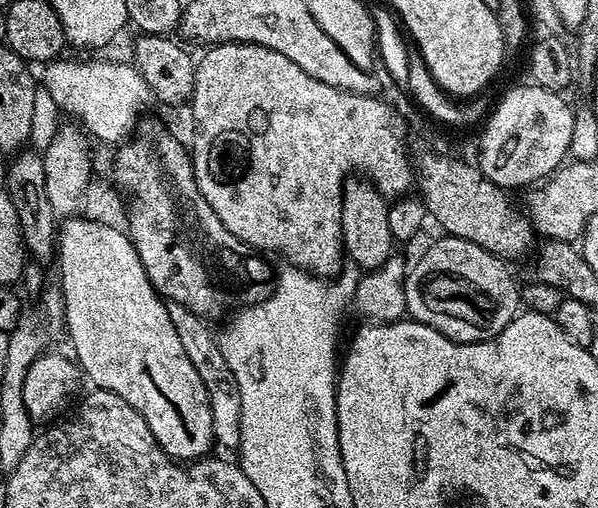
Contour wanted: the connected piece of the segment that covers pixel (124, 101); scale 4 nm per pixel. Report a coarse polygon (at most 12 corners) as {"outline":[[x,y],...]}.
{"outline":[[135,64],[43,66],[42,87],[93,138],[120,143],[150,100]]}

